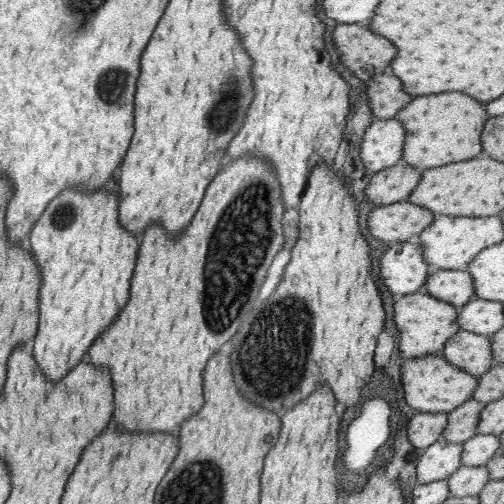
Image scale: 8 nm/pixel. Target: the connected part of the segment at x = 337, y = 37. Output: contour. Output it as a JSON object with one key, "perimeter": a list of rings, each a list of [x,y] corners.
{"perimeter":[[[367,22],[340,24],[332,31],[332,42],[338,54],[337,64],[352,71],[358,80],[367,81],[384,72],[396,56],[396,48],[382,36],[369,30]]]}

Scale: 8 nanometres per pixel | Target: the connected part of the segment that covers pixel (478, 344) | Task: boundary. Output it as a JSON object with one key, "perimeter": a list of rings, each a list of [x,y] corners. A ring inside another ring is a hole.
{"perimeter":[[[462,329],[445,342],[439,354],[445,356],[448,363],[476,378],[480,378],[496,365],[489,337]]]}

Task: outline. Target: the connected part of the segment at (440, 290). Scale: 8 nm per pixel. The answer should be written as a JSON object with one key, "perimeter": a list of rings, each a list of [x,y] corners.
{"perimeter":[[[433,269],[424,285],[428,294],[456,308],[463,307],[474,298],[473,278],[467,269]]]}

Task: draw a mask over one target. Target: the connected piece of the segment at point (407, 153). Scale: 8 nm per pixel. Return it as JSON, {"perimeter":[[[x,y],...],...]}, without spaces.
{"perimeter":[[[442,92],[432,96],[418,96],[395,116],[405,128],[405,146],[402,159],[418,170],[462,162],[483,156],[481,132],[490,118],[485,103],[478,102],[462,92]]]}

